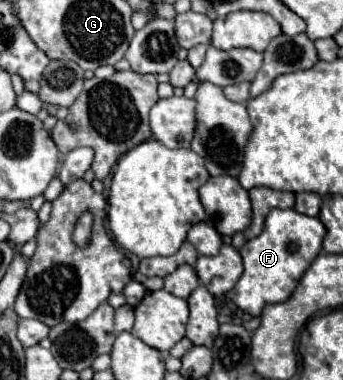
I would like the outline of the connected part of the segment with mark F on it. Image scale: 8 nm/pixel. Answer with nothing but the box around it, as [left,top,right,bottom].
[229,209,327,317]

